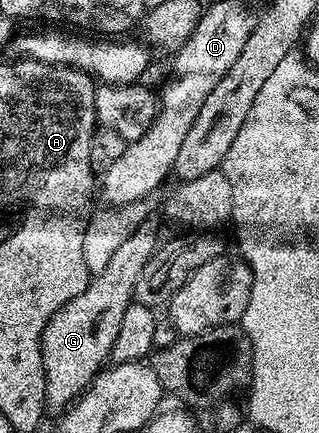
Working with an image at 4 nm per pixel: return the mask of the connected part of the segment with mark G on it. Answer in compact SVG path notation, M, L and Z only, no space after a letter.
M147 218L140 226L122 242L115 254L107 257L105 264L90 279L87 290L62 306L50 318L43 334L41 335L41 353L43 354L43 370L45 371L45 403L50 409L64 410L85 393L91 381L97 377L110 363L115 346L115 337L119 335L119 326L123 323L123 310L134 303L133 291L138 274L143 271L143 266L157 253L159 239L157 240L157 224L153 218Z

